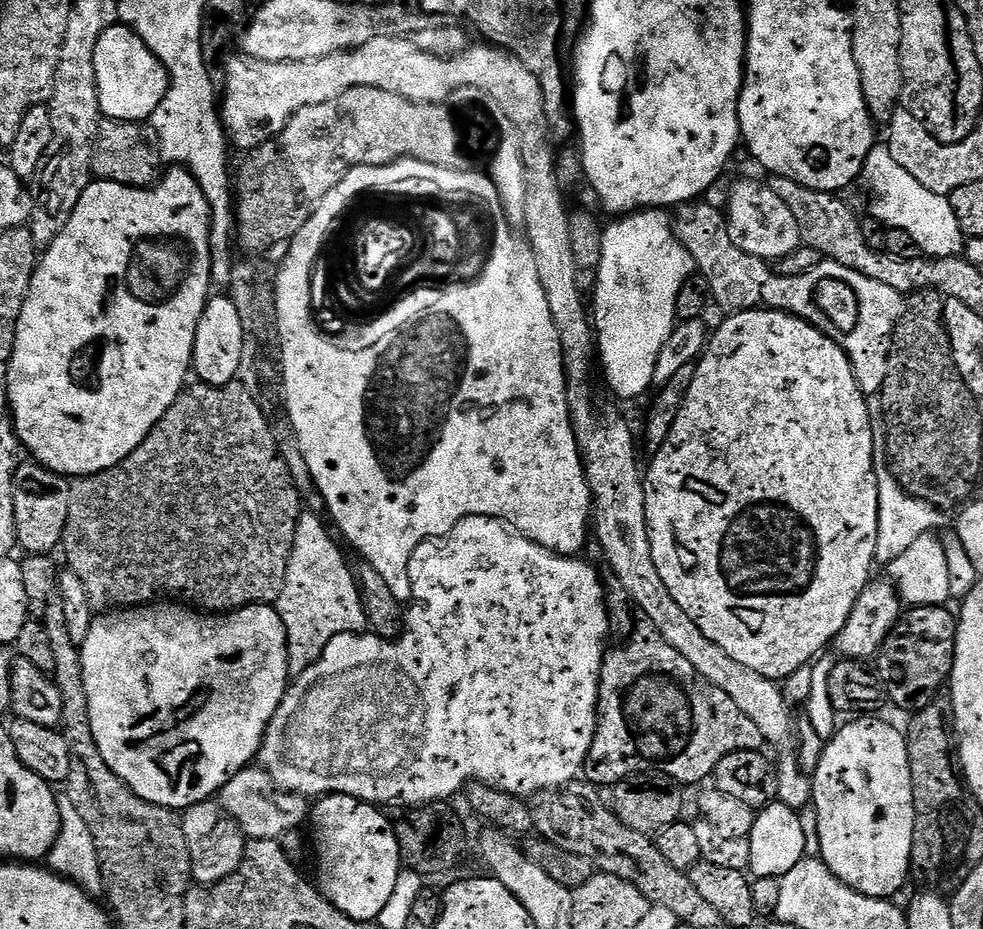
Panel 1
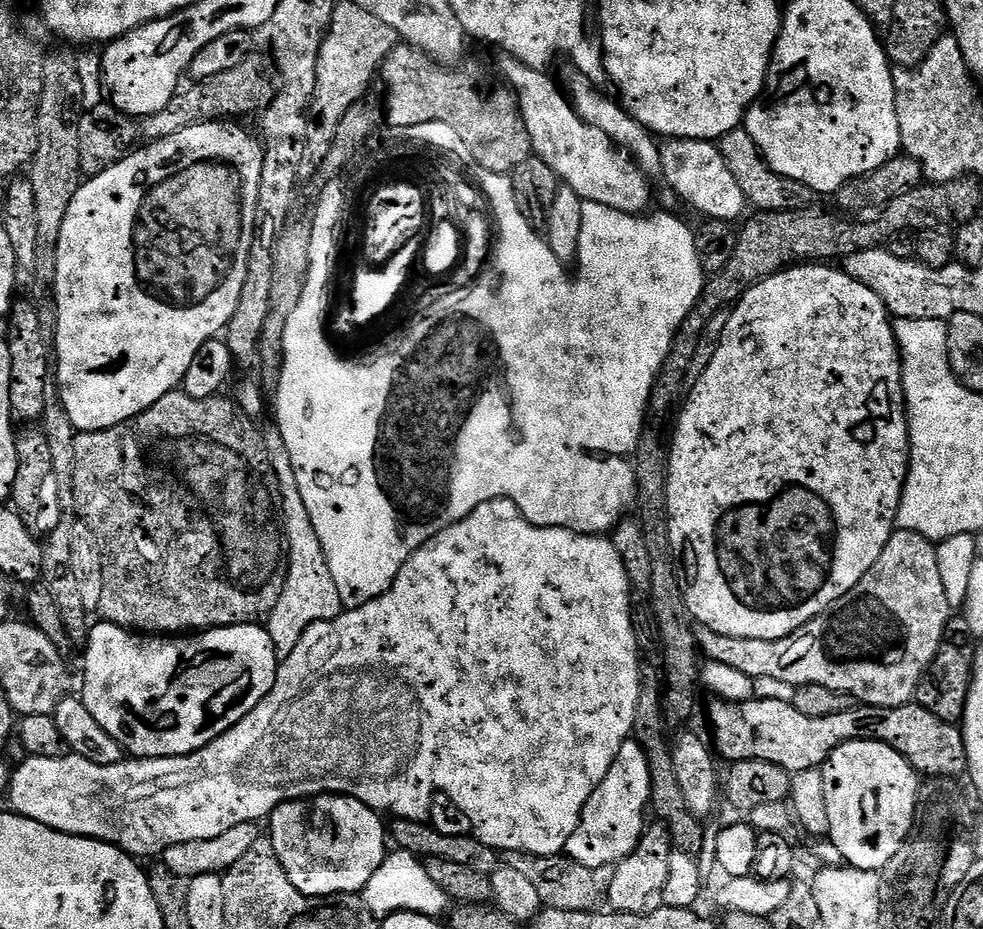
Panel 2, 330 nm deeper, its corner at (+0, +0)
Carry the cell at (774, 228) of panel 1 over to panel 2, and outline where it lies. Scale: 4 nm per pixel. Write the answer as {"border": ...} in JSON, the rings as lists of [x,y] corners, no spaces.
{"border":[[[669,139],[660,150],[660,172],[668,179],[667,187],[683,203],[685,200],[693,204],[701,212],[701,217],[736,222],[736,219],[739,221],[745,215],[746,201],[742,186],[738,186],[734,174],[730,174],[730,166],[726,166],[715,143],[707,140]]]}

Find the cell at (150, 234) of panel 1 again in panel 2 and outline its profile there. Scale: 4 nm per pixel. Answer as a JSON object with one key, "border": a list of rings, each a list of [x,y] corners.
{"border":[[[205,122],[203,124],[195,124],[186,130],[182,130],[182,134],[170,134],[170,138],[162,138],[161,140],[153,140],[145,143],[143,146],[137,147],[128,153],[128,157],[122,162],[118,162],[114,166],[110,166],[110,170],[106,170],[102,174],[85,179],[78,191],[74,194],[74,202],[70,202],[70,210],[66,210],[66,222],[62,222],[62,238],[58,242],[58,278],[56,279],[56,330],[54,333],[54,380],[60,383],[60,393],[58,399],[60,405],[66,410],[66,414],[70,418],[70,422],[75,426],[77,432],[97,432],[98,430],[106,430],[118,426],[122,422],[126,422],[130,418],[134,418],[138,414],[142,414],[142,410],[146,410],[150,406],[154,406],[154,402],[158,402],[158,398],[162,398],[166,394],[177,391],[184,383],[184,375],[190,369],[190,362],[194,359],[201,349],[202,344],[208,340],[217,339],[228,327],[230,318],[234,318],[234,310],[238,310],[238,297],[242,294],[242,281],[246,278],[246,262],[250,258],[250,246],[256,240],[256,230],[258,227],[258,213],[260,203],[258,202],[258,186],[262,180],[262,162],[264,161],[264,149],[261,141],[255,135],[251,136],[244,128],[235,128],[232,122]]]}

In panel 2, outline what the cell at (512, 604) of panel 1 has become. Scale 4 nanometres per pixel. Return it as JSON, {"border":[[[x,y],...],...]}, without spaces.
{"border":[[[509,500],[482,502],[482,506],[474,509],[462,522],[446,526],[446,530],[434,534],[434,538],[430,538],[430,542],[426,542],[418,550],[414,550],[414,554],[410,554],[406,566],[402,566],[402,570],[398,570],[396,581],[390,586],[390,590],[386,590],[378,598],[374,598],[362,606],[341,611],[340,615],[335,616],[332,620],[318,622],[306,629],[298,642],[298,646],[294,646],[294,654],[290,654],[290,658],[279,661],[276,670],[276,681],[270,690],[270,694],[266,694],[266,698],[262,698],[262,702],[258,702],[258,706],[254,706],[254,710],[250,710],[250,714],[246,714],[246,718],[242,718],[242,722],[238,722],[230,730],[226,730],[226,734],[222,734],[214,742],[210,742],[200,749],[200,751],[192,752],[189,756],[163,756],[153,760],[125,758],[119,764],[111,764],[110,766],[98,766],[94,762],[75,754],[69,754],[62,758],[28,756],[27,760],[13,771],[12,782],[8,786],[6,799],[12,803],[9,805],[11,811],[15,812],[16,815],[25,816],[34,822],[42,822],[42,826],[50,826],[54,830],[65,832],[71,836],[88,836],[92,840],[101,840],[107,844],[114,845],[115,848],[122,849],[123,852],[127,852],[133,858],[141,858],[140,856],[156,856],[154,858],[160,858],[163,857],[166,850],[170,850],[170,846],[178,846],[182,842],[218,838],[218,834],[226,834],[226,830],[230,830],[234,826],[256,824],[260,822],[263,816],[264,819],[271,817],[274,809],[288,800],[307,800],[309,796],[327,796],[329,794],[352,796],[358,802],[370,806],[375,812],[381,814],[389,812],[389,817],[398,820],[427,821],[429,819],[428,815],[432,812],[432,795],[435,792],[441,792],[442,795],[448,796],[449,802],[472,823],[472,828],[470,828],[471,835],[481,840],[486,846],[496,849],[497,853],[522,851],[532,856],[559,856],[567,849],[570,834],[574,834],[574,830],[578,830],[580,815],[586,806],[586,802],[590,802],[590,794],[594,794],[594,790],[598,790],[598,782],[602,782],[602,778],[606,778],[610,766],[614,766],[614,758],[618,758],[618,750],[622,750],[622,746],[632,736],[642,665],[640,648],[636,645],[636,628],[632,625],[632,596],[634,597],[634,589],[632,583],[628,581],[626,566],[622,562],[622,554],[614,547],[607,535],[583,536],[565,528],[539,528],[520,515],[518,506],[514,506],[514,502]]]}

